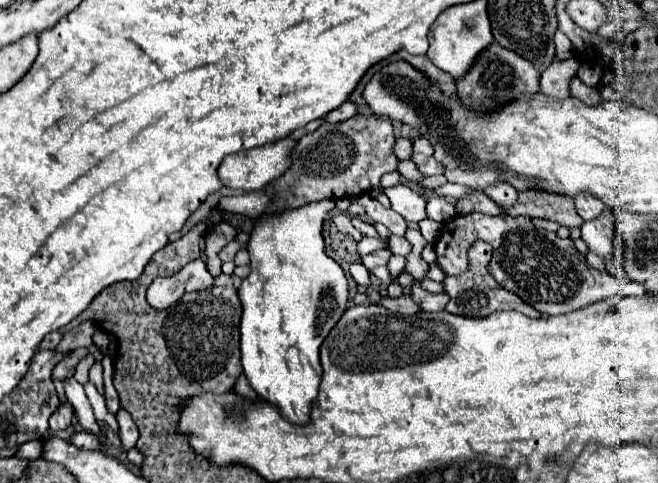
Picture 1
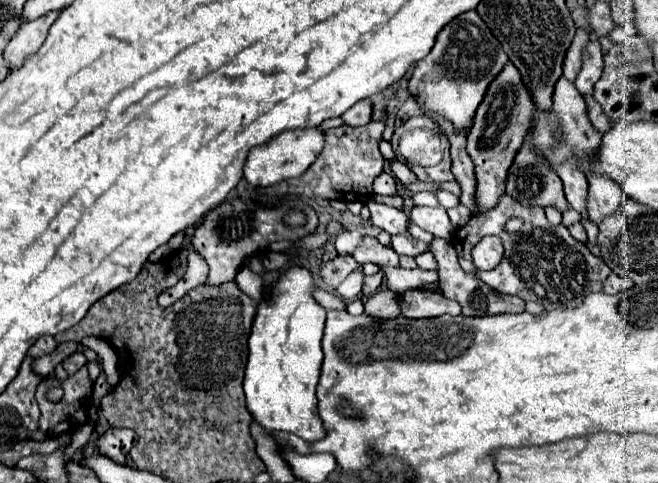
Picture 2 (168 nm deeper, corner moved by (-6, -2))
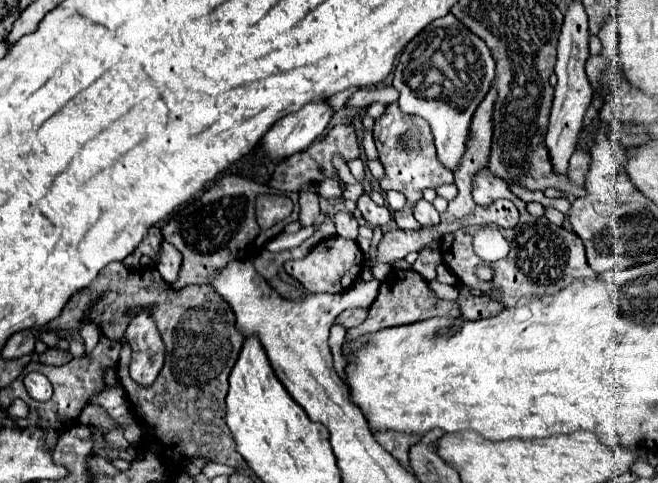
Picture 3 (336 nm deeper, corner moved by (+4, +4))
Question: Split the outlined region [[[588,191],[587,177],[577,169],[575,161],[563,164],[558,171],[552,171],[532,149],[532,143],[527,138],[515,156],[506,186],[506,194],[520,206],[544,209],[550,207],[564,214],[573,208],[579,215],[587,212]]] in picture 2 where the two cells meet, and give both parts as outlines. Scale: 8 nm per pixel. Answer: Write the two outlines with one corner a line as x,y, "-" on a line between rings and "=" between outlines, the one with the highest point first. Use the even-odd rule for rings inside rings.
526,138
523,146
517,152
515,161
508,173
508,180
506,186
506,194
516,200
520,206
524,207
539,207
539,208
555,208
557,211
566,213
570,211
570,205
568,204
563,181
556,174
556,171
552,171
546,163
540,159
540,155
532,149
532,143
=
575,161
565,163
556,171
561,181
563,181
565,197
576,212
585,214
588,207
589,182
586,175
579,171

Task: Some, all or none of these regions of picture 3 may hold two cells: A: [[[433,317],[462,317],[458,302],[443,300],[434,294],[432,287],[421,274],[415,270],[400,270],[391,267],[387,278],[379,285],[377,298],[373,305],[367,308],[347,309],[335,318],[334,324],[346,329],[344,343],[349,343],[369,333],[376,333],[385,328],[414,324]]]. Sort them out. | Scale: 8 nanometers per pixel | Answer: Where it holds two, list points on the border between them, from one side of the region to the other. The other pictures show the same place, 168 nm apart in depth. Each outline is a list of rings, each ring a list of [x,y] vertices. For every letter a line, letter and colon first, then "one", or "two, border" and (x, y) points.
A: two, border (369, 309), (365, 317), (357, 325), (346, 329)

